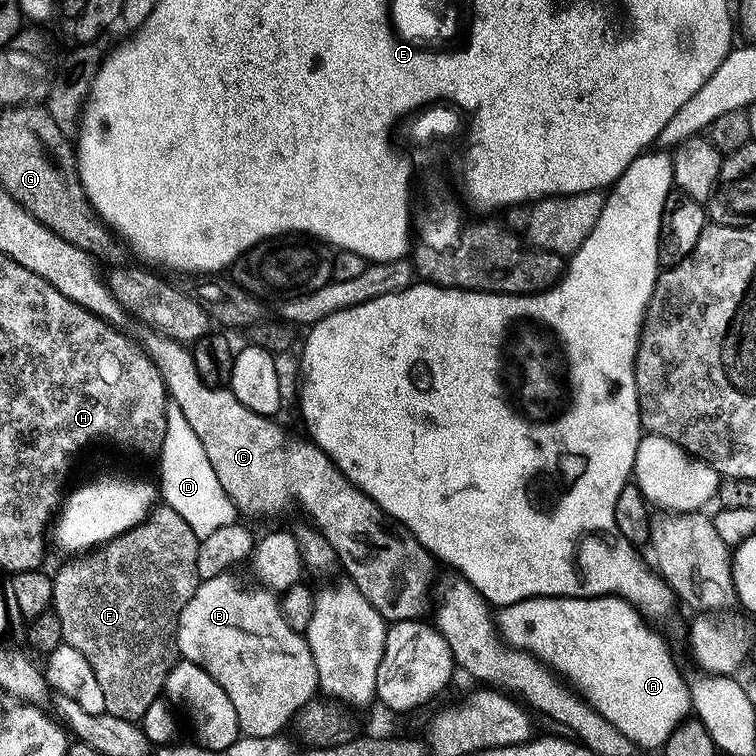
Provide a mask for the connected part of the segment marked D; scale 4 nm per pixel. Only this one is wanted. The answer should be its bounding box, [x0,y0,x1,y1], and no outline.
[158,403,238,539]

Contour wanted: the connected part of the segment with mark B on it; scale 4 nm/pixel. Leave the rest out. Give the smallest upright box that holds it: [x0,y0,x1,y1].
[176,574,318,736]

